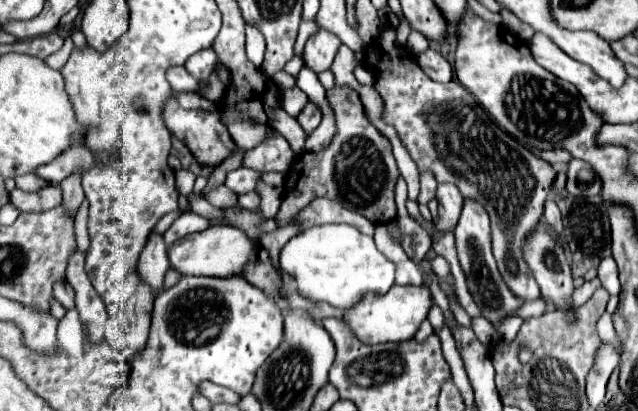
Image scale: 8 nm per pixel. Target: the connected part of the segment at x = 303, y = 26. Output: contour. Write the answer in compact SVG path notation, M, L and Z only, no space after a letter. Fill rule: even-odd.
M315 20L312 21L302 21L299 26L298 35L295 42L295 55L303 58L303 50L306 41L318 31L319 27Z

